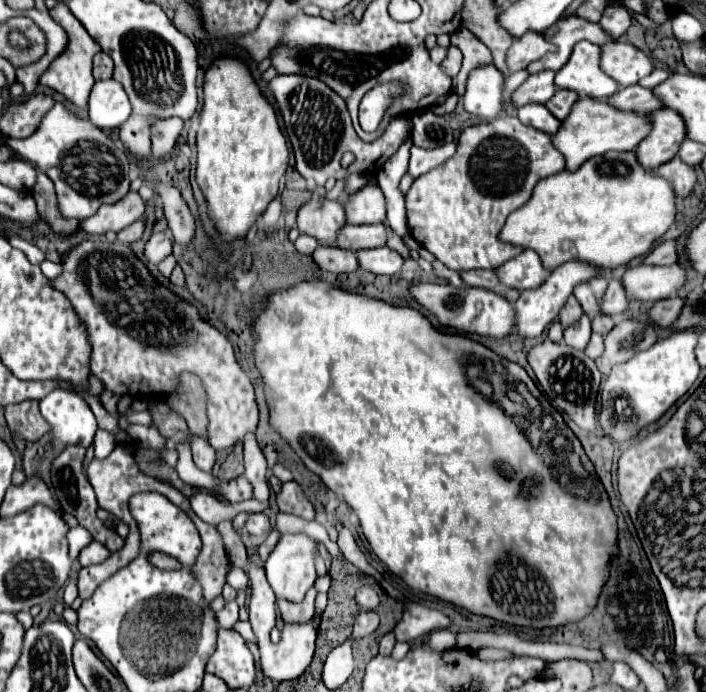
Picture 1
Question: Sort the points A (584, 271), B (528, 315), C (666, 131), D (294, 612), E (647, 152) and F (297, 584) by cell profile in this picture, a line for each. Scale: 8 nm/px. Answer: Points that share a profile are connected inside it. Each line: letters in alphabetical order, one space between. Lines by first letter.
A B
C E
D
F

